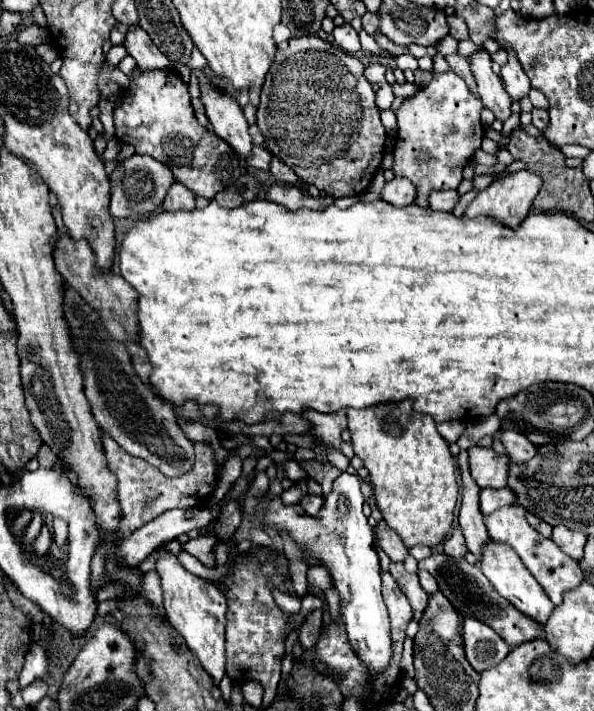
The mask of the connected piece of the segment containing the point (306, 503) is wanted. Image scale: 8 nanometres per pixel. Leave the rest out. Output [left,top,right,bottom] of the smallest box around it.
[299,494,321,516]

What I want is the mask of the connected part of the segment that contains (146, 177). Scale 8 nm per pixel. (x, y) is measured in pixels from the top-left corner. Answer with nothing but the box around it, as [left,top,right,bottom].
[111,154,175,218]

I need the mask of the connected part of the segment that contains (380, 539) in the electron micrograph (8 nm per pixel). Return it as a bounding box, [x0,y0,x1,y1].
[375,520,409,562]

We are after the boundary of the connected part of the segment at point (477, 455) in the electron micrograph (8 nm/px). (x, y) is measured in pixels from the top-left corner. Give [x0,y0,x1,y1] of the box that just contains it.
[469,446,511,488]

